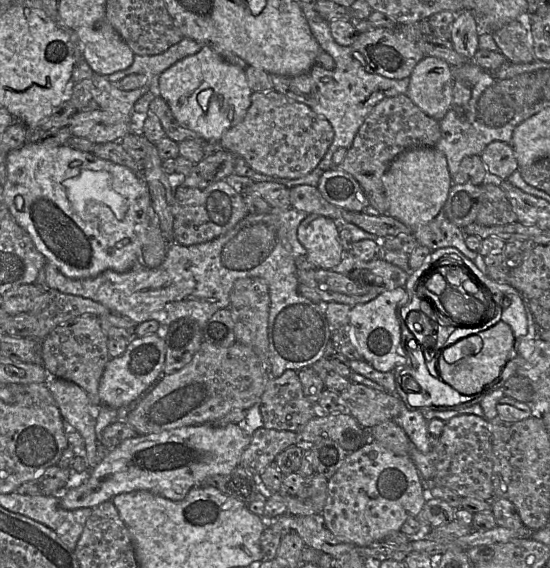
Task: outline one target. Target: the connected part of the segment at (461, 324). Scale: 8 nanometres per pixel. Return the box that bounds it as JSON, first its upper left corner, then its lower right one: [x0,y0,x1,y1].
[422,265,487,329]

